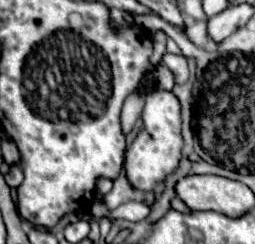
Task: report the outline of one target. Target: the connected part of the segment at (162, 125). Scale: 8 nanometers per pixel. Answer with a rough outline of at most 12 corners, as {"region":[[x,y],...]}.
{"region":[[152,90],[126,150],[128,180],[152,190],[180,162],[180,104]]}

